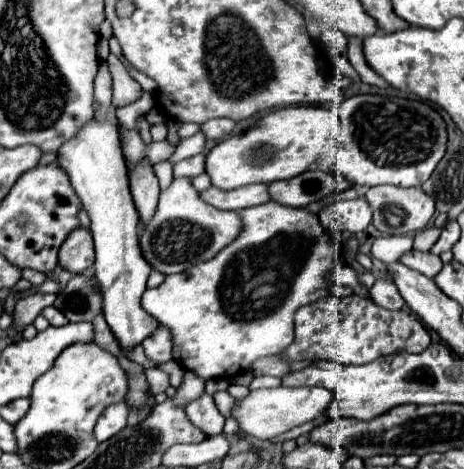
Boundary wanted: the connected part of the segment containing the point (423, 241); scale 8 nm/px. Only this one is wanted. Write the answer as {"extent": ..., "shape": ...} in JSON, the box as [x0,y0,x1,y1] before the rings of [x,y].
{"extent":[413,227,441,251],"shape":[[[429,227],[429,229],[421,231],[421,233],[417,233],[413,249],[417,249],[417,251],[429,251],[433,247],[433,243],[439,239],[439,233],[441,233],[441,229],[435,229],[435,227]]]}

